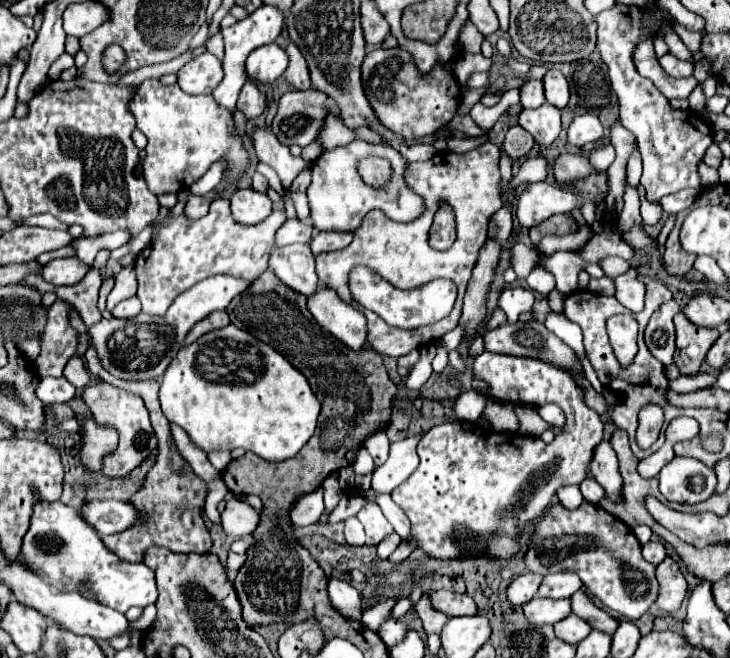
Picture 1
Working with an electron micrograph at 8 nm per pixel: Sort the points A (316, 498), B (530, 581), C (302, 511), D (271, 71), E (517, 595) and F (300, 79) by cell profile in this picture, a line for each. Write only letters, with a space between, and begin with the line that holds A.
A C
B E
D
F

